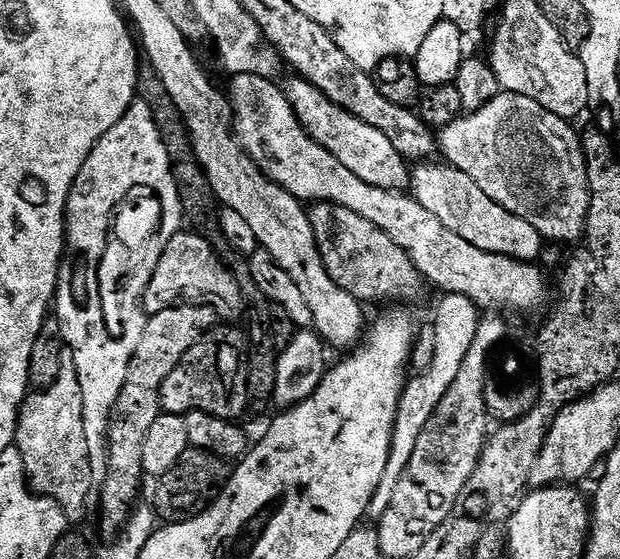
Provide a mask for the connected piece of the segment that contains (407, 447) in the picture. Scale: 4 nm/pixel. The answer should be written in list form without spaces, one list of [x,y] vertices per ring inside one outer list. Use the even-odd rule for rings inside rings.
[[[445,294],[437,304],[437,313],[433,316],[431,327],[435,334],[435,354],[427,366],[427,370],[410,375],[405,381],[405,389],[397,417],[393,423],[391,450],[387,458],[387,470],[383,470],[383,478],[379,478],[379,486],[369,503],[367,513],[370,521],[376,522],[387,514],[387,506],[391,506],[391,498],[399,487],[399,478],[403,478],[403,470],[407,470],[407,462],[411,462],[411,454],[419,442],[419,434],[423,434],[423,426],[431,422],[431,414],[435,414],[435,406],[443,402],[443,394],[451,390],[451,382],[459,375],[463,366],[463,358],[467,358],[467,350],[471,350],[471,342],[475,342],[475,334],[481,325],[482,313],[475,302],[466,296]]]

